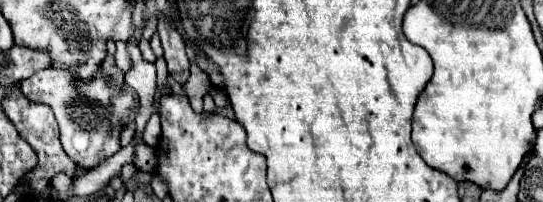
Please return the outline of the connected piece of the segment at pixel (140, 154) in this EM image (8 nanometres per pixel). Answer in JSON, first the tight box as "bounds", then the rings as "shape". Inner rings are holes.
{"bounds":[135,143,157,173],"shape":[[[139,143],[135,147],[135,165],[139,167],[139,171],[149,171],[153,173],[155,167],[157,167],[157,157],[155,157],[155,149],[145,145],[145,143]]]}

